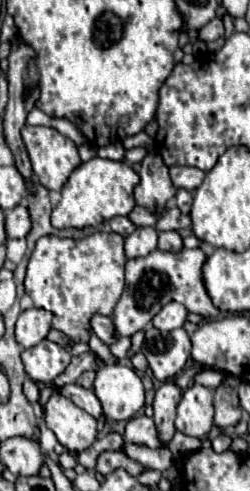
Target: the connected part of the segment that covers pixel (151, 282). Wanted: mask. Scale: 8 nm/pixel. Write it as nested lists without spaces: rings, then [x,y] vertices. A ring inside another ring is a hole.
[[[201,246],[193,250],[179,250],[175,252],[163,252],[153,250],[149,256],[127,260],[125,266],[125,292],[113,312],[113,324],[117,324],[117,336],[133,336],[137,330],[143,330],[145,324],[169,302],[177,300],[183,304],[189,312],[201,314],[207,320],[213,320],[219,316],[219,310],[211,302],[211,296],[207,294],[205,282],[203,282],[203,264],[207,260],[207,254]]]

